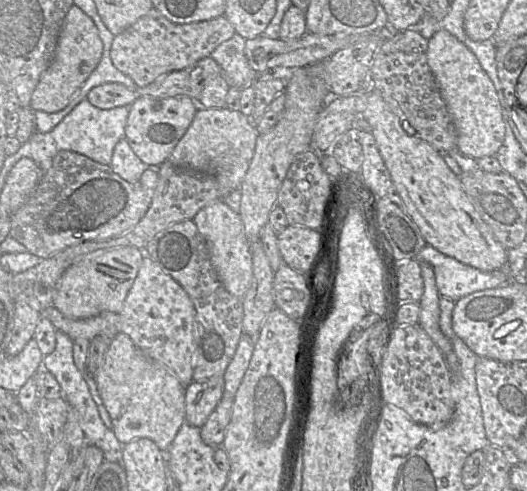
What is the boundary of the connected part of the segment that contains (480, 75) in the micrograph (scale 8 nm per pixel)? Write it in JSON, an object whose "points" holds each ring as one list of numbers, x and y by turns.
{"points":[[446,30,428,40,427,63,457,132,457,149,473,159,495,157,506,133,494,84,473,52]]}

